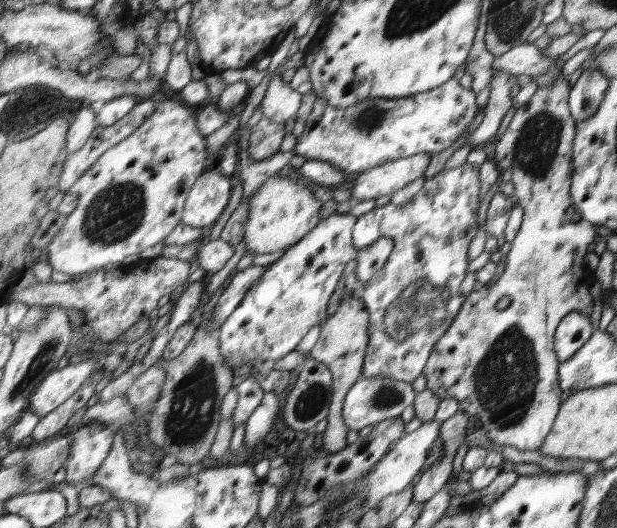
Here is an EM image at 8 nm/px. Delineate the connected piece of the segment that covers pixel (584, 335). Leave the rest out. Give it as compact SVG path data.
M570 312L567 320L559 324L559 336L554 336L554 351L558 362L570 359L581 347L585 346L587 338L593 333L591 322L585 313Z

